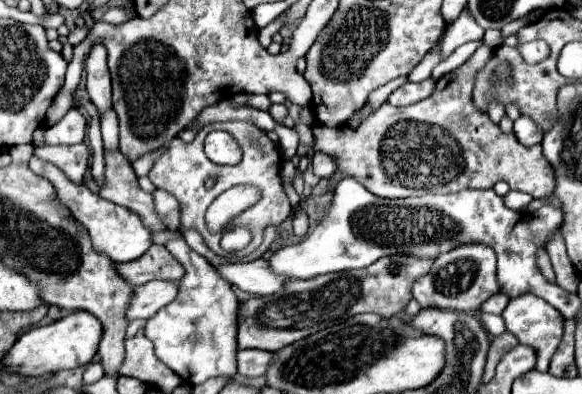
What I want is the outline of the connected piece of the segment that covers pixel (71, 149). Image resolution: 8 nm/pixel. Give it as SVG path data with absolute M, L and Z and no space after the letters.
M85 143L79 145L59 145L59 147L37 147L35 155L47 163L53 163L59 167L69 181L81 185L83 177L87 173L87 163L89 163L89 147Z

